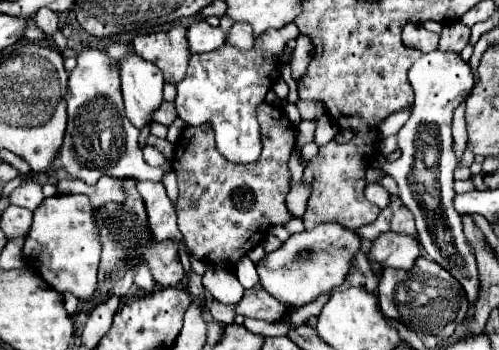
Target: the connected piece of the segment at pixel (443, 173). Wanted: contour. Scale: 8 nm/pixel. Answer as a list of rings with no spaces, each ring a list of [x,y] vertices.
[[[436,49],[432,53],[424,53],[410,67],[410,83],[414,87],[416,101],[412,105],[410,119],[398,131],[398,147],[402,157],[394,163],[382,165],[382,171],[394,177],[402,203],[414,213],[424,257],[434,259],[438,265],[450,271],[450,275],[454,275],[464,287],[466,295],[470,295],[470,303],[474,303],[478,295],[478,269],[472,249],[462,233],[462,217],[452,207],[452,173],[456,169],[456,155],[452,151],[450,131],[454,109],[470,95],[474,87],[474,73],[470,63],[464,61],[460,53]]]

